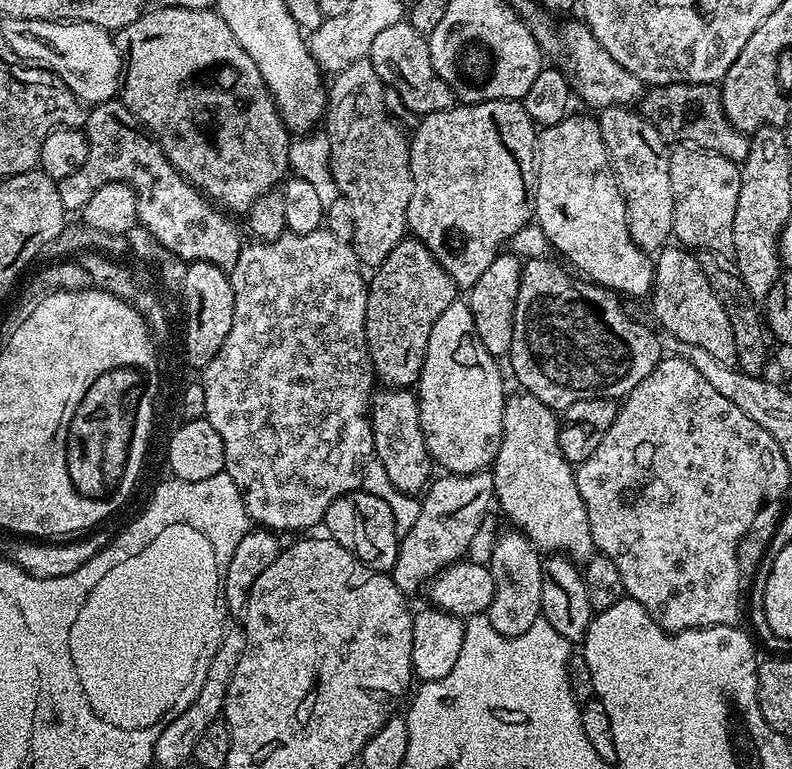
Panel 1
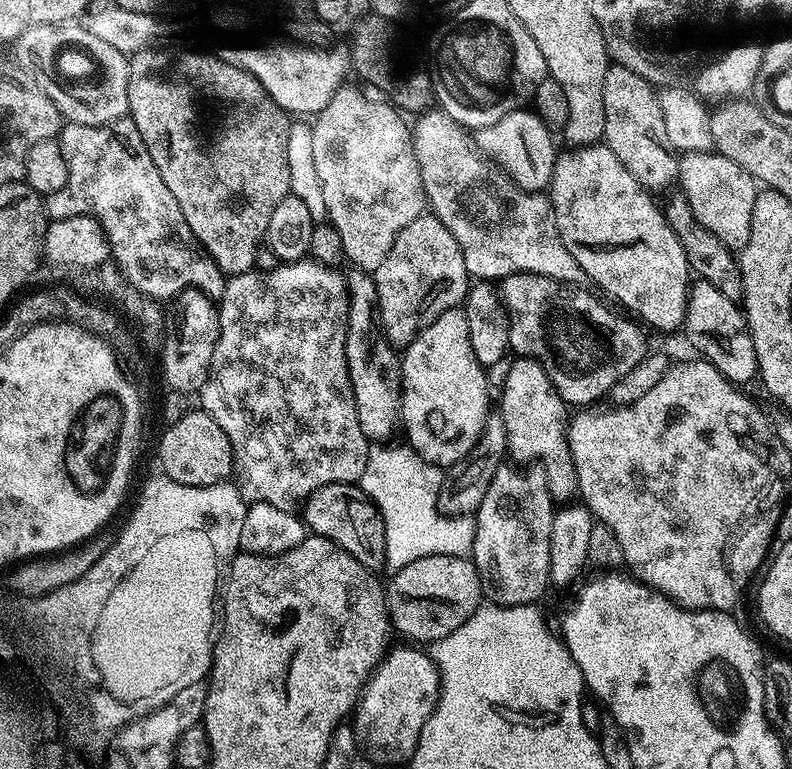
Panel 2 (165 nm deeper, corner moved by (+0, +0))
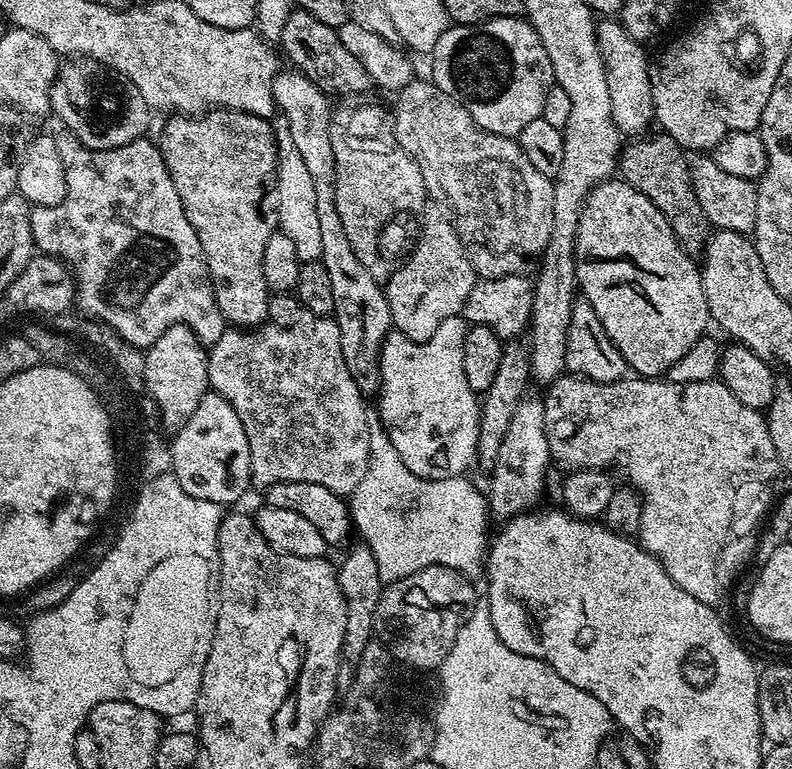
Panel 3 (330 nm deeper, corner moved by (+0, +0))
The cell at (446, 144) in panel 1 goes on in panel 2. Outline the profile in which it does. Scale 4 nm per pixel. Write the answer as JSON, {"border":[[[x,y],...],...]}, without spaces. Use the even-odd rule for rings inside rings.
{"border":[[[517,110],[498,118],[475,133],[474,143],[481,153],[527,192],[544,192],[551,185],[558,147],[549,137],[550,130],[532,110]]]}

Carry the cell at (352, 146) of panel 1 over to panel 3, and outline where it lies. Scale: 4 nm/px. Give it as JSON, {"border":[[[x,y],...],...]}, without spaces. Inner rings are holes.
{"border":[[[352,108],[349,112],[333,115],[330,126],[330,142],[334,142],[334,162],[336,163],[336,205],[342,218],[342,227],[346,230],[346,238],[350,238],[350,246],[354,246],[354,254],[358,254],[358,262],[366,266],[370,278],[384,282],[397,267],[380,239],[387,228],[392,228],[396,220],[403,216],[423,213],[426,207],[424,179],[418,166],[410,158],[410,154],[398,142],[393,117],[384,108]]]}

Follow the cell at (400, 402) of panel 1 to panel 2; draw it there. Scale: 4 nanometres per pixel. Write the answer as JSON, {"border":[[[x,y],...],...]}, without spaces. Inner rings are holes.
{"border":[[[353,267],[347,273],[348,282],[348,329],[346,330],[346,358],[348,359],[348,373],[350,386],[354,390],[354,402],[358,410],[358,422],[362,430],[368,435],[369,441],[388,442],[392,431],[397,431],[401,423],[400,394],[402,391],[402,360],[397,349],[393,348],[384,337],[384,327],[380,321],[380,307],[378,306],[378,290],[375,279],[361,268]]]}

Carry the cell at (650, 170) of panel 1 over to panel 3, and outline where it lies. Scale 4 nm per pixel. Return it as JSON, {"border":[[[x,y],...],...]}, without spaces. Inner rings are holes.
{"border":[[[616,18],[601,19],[596,25],[596,37],[598,38],[598,54],[602,54],[602,66],[606,70],[606,86],[610,89],[610,110],[614,122],[625,137],[643,137],[649,131],[647,128],[653,127],[656,114],[652,97],[652,68],[650,60],[648,64],[647,54],[644,53],[645,45],[641,41],[630,38],[630,34],[626,34],[626,30]]]}

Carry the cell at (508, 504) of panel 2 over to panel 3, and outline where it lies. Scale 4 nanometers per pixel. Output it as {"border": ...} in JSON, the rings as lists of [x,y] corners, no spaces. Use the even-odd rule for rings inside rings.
{"border":[[[533,392],[525,393],[515,407],[510,418],[509,429],[502,438],[495,465],[490,469],[490,490],[487,489],[486,499],[489,513],[502,522],[512,519],[515,515],[523,515],[533,511],[542,501],[546,488],[548,464],[552,459],[549,454],[549,442],[545,432],[545,406],[543,397]]]}

